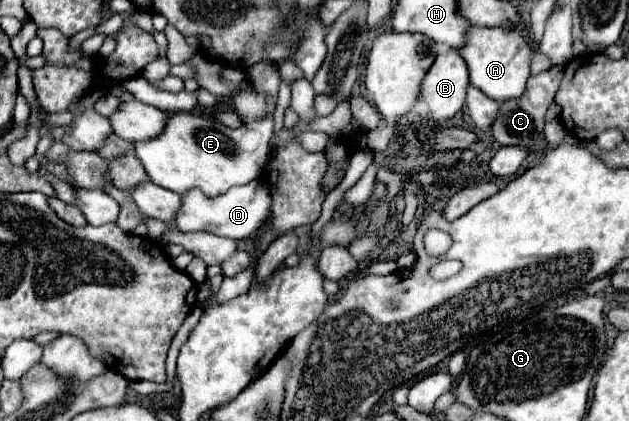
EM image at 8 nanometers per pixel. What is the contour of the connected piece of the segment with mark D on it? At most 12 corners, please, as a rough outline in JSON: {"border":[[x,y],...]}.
{"border":[[262,178],[208,198],[182,196],[180,232],[242,240],[272,208]]}

